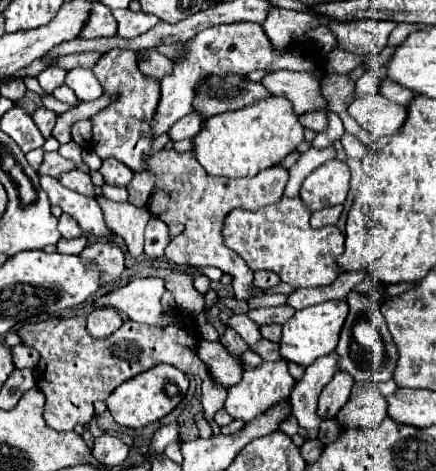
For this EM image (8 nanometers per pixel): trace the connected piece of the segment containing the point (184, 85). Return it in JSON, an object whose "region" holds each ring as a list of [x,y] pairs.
{"region":[[[232,23],[232,25],[222,25],[222,27],[210,27],[202,33],[198,33],[194,39],[182,43],[186,47],[186,57],[182,61],[174,63],[174,73],[162,79],[162,89],[160,89],[160,101],[156,107],[156,115],[150,123],[152,127],[152,137],[160,137],[166,133],[178,119],[188,115],[192,111],[192,101],[196,95],[196,87],[206,79],[206,75],[248,75],[254,69],[268,69],[268,71],[278,71],[278,69],[294,69],[294,71],[322,71],[320,61],[314,57],[312,49],[304,49],[302,55],[298,57],[292,47],[288,47],[282,53],[276,53],[272,43],[262,31],[262,25],[258,23]]]}

